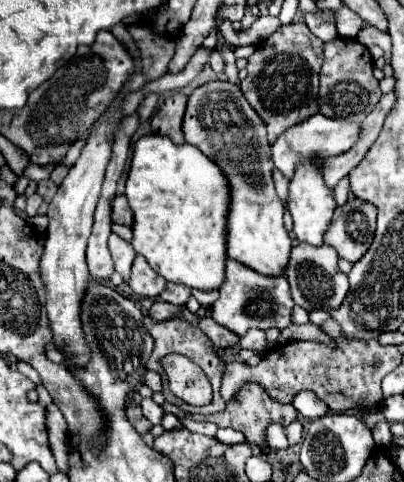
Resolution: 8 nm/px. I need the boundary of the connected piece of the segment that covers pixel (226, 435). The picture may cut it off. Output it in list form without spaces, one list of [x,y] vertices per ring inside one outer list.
[[[220,428],[220,430],[216,432],[216,438],[218,438],[222,444],[240,444],[240,442],[246,442],[244,434],[238,434],[238,432],[230,430],[230,428],[226,428],[226,430]]]

